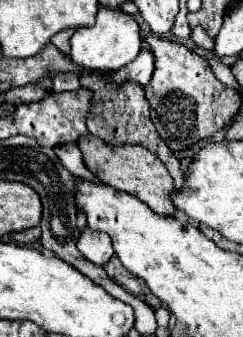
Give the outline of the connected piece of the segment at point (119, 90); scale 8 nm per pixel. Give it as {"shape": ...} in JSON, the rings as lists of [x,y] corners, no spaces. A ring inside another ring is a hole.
{"shape":[[[83,70],[81,74],[81,86],[93,90],[93,106],[87,118],[87,128],[91,134],[95,134],[97,138],[105,140],[111,146],[117,144],[139,144],[149,148],[153,154],[157,154],[161,158],[161,162],[165,162],[165,166],[169,168],[175,186],[181,188],[183,186],[183,170],[179,168],[179,160],[173,156],[173,152],[169,150],[169,146],[161,140],[161,136],[157,134],[151,118],[149,118],[149,104],[145,100],[145,92],[139,84],[135,82],[125,82],[125,84],[113,84],[101,78],[103,72],[87,72]]]}

